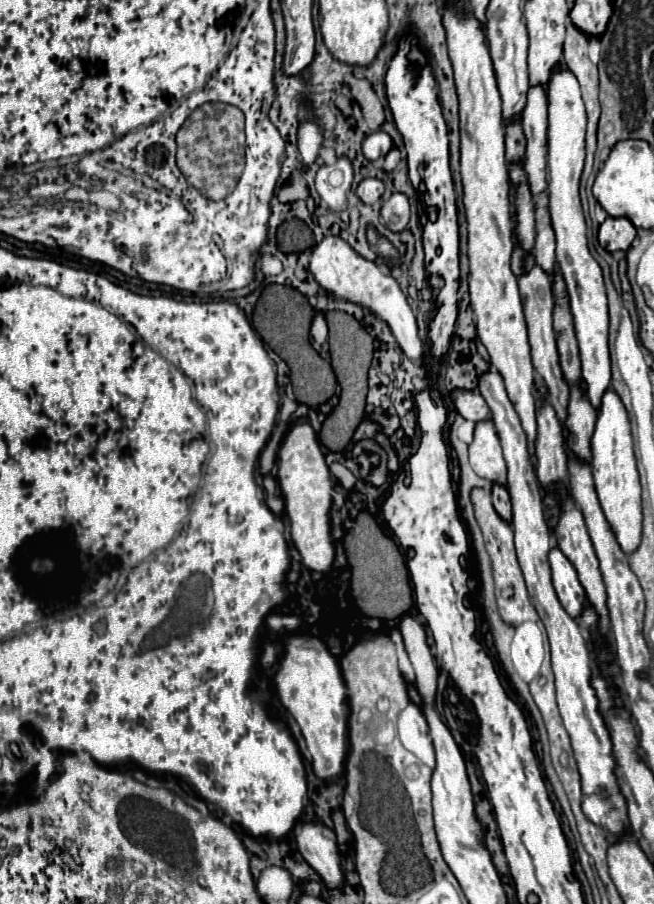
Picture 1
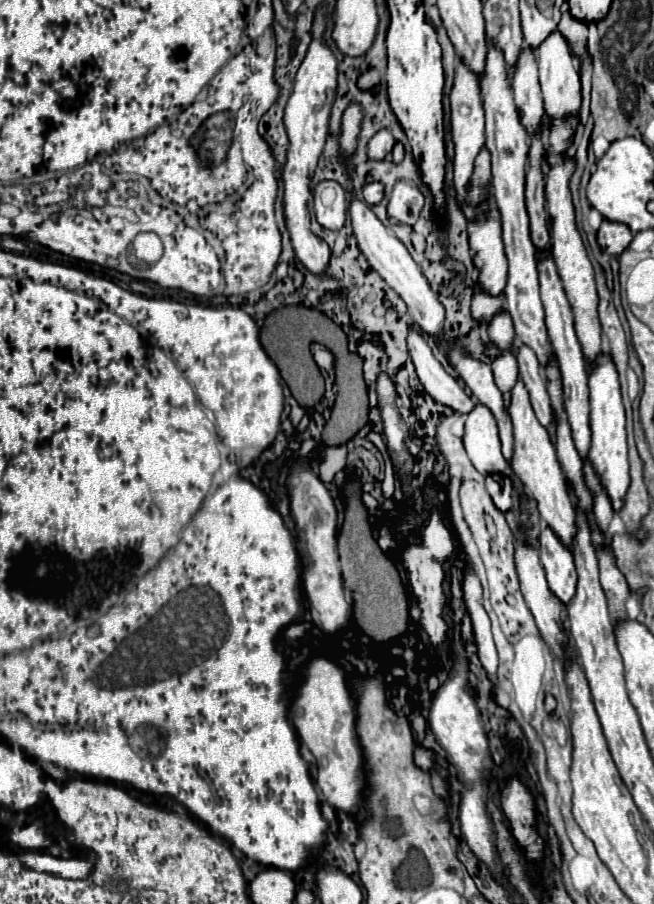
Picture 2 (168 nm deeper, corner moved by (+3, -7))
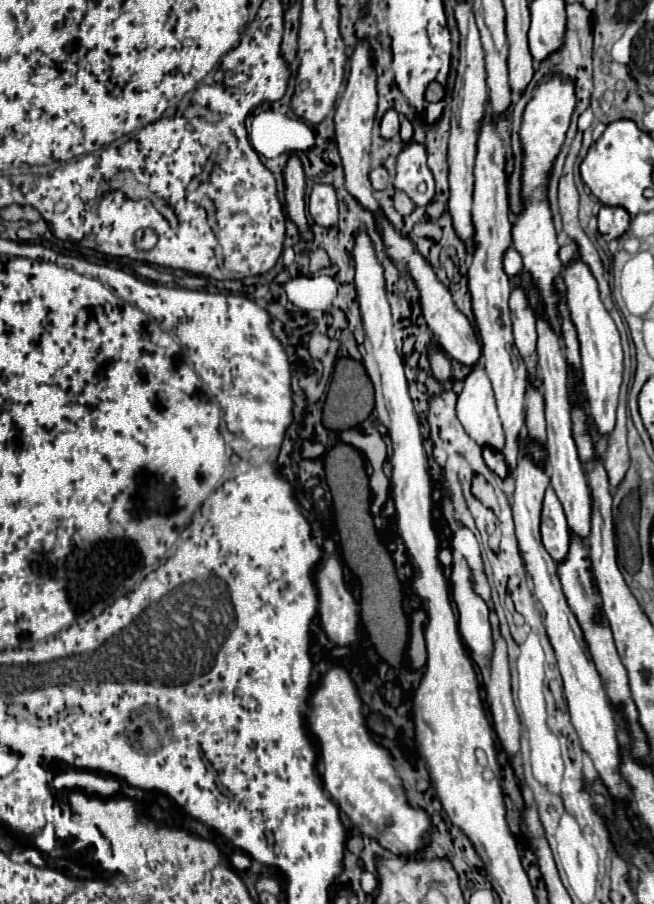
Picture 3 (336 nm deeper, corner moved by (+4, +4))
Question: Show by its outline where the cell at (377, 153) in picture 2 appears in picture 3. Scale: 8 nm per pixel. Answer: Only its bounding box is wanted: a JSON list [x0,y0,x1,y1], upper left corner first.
[379,109,399,139]

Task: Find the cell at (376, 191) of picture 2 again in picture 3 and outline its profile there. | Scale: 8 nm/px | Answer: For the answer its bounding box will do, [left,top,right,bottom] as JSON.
[371,166,389,191]

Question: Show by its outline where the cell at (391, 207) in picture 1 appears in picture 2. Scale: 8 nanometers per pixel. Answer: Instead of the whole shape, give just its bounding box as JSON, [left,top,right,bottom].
[387,180,424,224]

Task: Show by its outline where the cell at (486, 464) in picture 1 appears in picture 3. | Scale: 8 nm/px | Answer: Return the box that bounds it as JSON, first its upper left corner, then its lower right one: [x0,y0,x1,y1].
[457,367,505,451]

